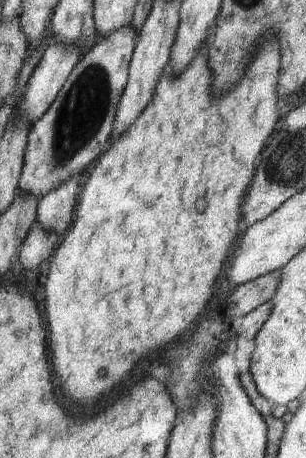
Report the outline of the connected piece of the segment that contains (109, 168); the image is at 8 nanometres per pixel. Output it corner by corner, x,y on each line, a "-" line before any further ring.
266,37
260,49
256,49
256,57
250,63
250,69
246,69
242,81
236,85
234,91
216,97
210,101
210,73
206,69
206,55
208,40
199,49
191,61
192,65
185,67
186,71
177,74
168,73
167,69
161,74
160,81
157,82
155,95
152,105
144,109
144,117
132,125
128,133
123,133
119,140
114,141
116,145
103,153
104,157
98,159
100,165
94,166
94,171
89,175
90,181
87,181
84,187
83,196
80,198
79,212
76,213
76,219
73,221
72,229
69,229
62,237
59,247
55,249
50,260
50,275
46,283
46,313
48,313
48,325
50,325
50,351
52,351
52,365
54,371
60,375
62,389
70,391
64,393
70,401
76,405
86,405
86,403
96,403
104,393
112,391
116,385
120,385
130,373
132,367
140,359
148,359
156,349
168,345
174,337
178,337
184,329
196,321
196,317
202,313
206,303
210,301
212,295
212,285
216,277
223,273
230,253
236,245
240,235
238,232
238,221
240,217
240,207
247,187
252,179
254,171
254,159
264,147
264,141
274,129
276,123
276,73
278,73
278,43
272,37

